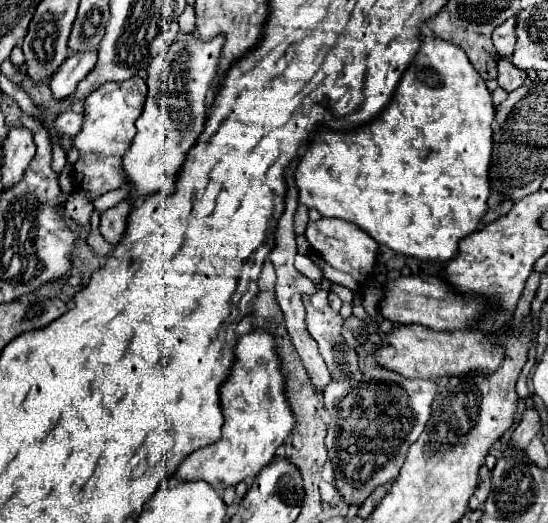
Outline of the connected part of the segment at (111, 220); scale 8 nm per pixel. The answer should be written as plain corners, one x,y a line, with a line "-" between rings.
121,201
117,207
107,209
105,213
101,213
101,235
107,243
111,243
113,247
121,241
121,237
125,235
127,229
127,217
133,211
133,205
129,201

